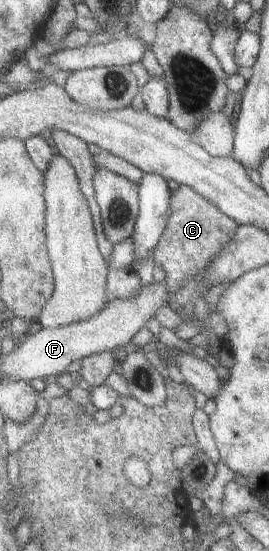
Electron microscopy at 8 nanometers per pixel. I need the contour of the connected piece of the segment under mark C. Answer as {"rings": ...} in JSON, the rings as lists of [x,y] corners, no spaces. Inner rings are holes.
{"rings":[[[179,186],[179,189],[173,192],[171,201],[171,216],[159,241],[159,246],[155,251],[155,263],[160,266],[166,274],[167,289],[171,292],[169,295],[169,305],[172,306],[182,318],[184,323],[194,323],[199,326],[199,333],[204,333],[209,339],[209,359],[212,361],[217,357],[217,348],[223,346],[222,339],[208,327],[208,315],[212,312],[208,301],[204,299],[204,293],[210,289],[205,274],[213,264],[213,260],[231,244],[236,237],[240,223],[234,218],[228,217],[215,203],[208,201],[203,195],[200,195],[195,189],[188,186]]]}

